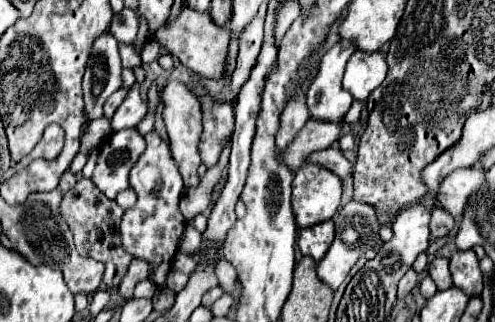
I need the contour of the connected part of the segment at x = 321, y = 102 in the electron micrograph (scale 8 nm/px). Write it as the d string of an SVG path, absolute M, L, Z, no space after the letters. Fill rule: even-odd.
M339 40L327 50L327 54L323 54L319 64L319 76L313 80L307 94L307 106L313 120L343 124L345 114L353 104L353 96L343 90L341 78L345 64L355 50L357 48L353 42Z

